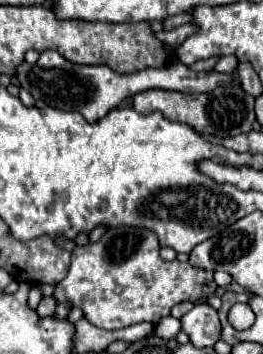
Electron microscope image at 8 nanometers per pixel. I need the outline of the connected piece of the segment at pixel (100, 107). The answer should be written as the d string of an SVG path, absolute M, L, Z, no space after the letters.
M44 50L36 64L22 62L18 66L16 78L20 80L22 88L26 88L36 100L44 100L50 108L64 110L64 112L80 112L86 122L94 124L96 120L104 118L110 110L122 104L126 98L152 90L178 90L178 92L208 92L216 86L226 86L234 78L230 74L218 72L192 72L182 62L172 62L164 68L146 68L134 74L116 74L108 66L78 66L62 58L56 50Z

